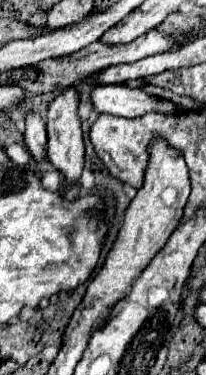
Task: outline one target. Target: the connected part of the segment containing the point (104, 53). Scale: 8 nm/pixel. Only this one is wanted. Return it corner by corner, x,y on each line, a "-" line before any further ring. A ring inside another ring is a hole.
149,30
145,36
139,36
137,40
129,42
129,44
117,44
117,46
109,46
101,40
89,44
85,50
81,52
75,52
67,58
49,58
45,62
41,62
37,68
41,68
41,72
45,72
45,80
41,80
41,84
19,84
23,86
25,90
29,92
35,92
35,94
41,94
41,92
51,92
55,90
53,84
57,84
57,80
61,80
61,88
65,86
71,86
77,82
77,76
89,76
89,72
99,72
101,68
107,68
107,66
115,66
115,64
125,64
125,62
137,62
145,56
153,56
153,54
159,54
159,52
165,52
169,50
169,40
165,40
165,36
157,36
157,32

